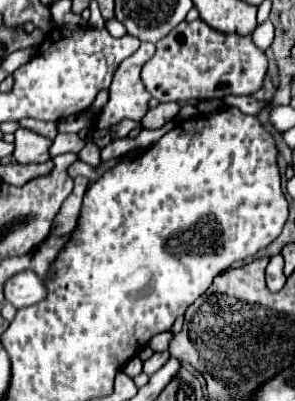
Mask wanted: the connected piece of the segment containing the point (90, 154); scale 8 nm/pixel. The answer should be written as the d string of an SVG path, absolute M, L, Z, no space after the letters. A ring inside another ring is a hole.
M89 142L89 144L85 144L85 148L79 152L79 158L81 158L83 162L87 162L89 166L97 168L97 166L101 166L101 164L103 164L103 160L101 160L99 152L101 152L101 150L99 150L93 142Z

